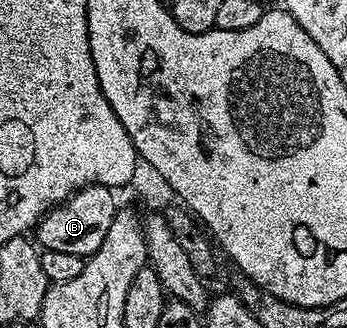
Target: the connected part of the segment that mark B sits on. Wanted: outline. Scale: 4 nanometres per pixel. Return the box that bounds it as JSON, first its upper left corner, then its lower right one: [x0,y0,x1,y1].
[35,187,119,257]

